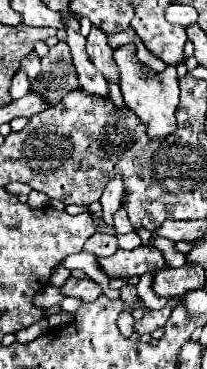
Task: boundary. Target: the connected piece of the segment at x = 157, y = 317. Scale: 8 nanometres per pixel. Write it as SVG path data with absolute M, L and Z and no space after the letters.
M168 300L168 304L162 310L148 310L144 314L144 318L134 324L134 332L138 332L138 334L146 334L148 332L150 334L156 328L164 326L166 320L168 320L168 316L170 316L170 312L172 312L172 306L176 306L176 302L178 300Z

